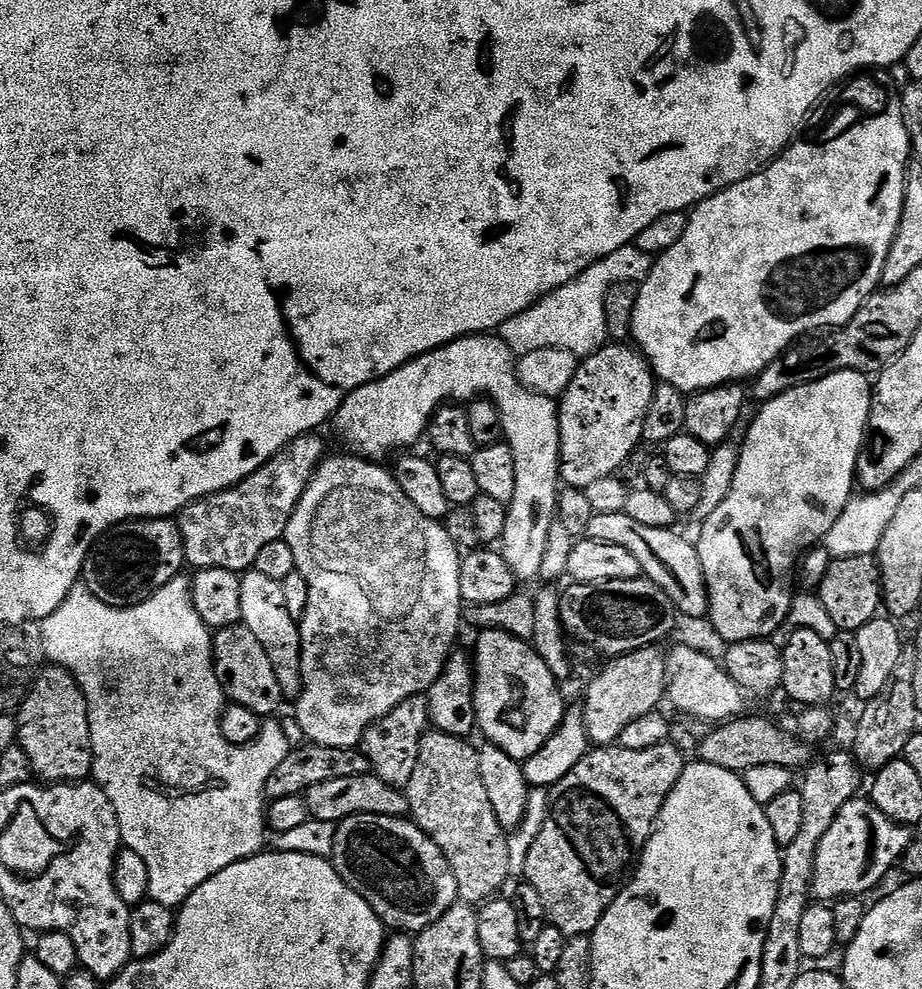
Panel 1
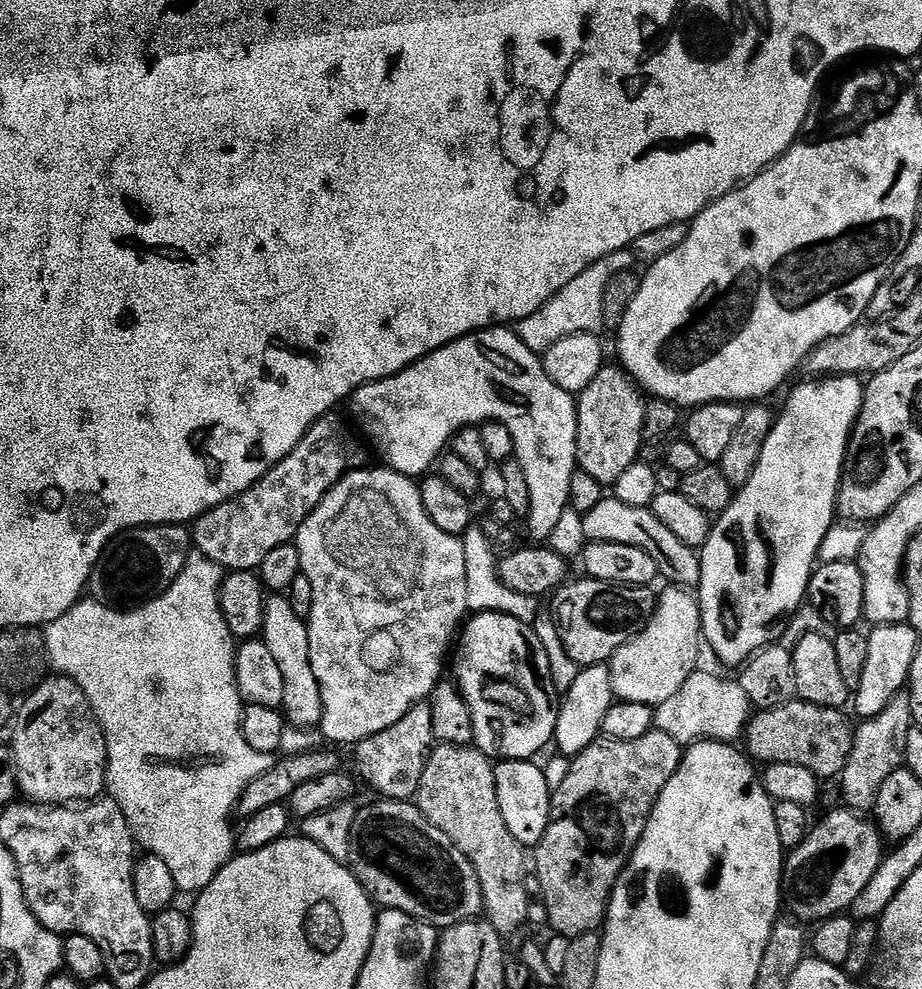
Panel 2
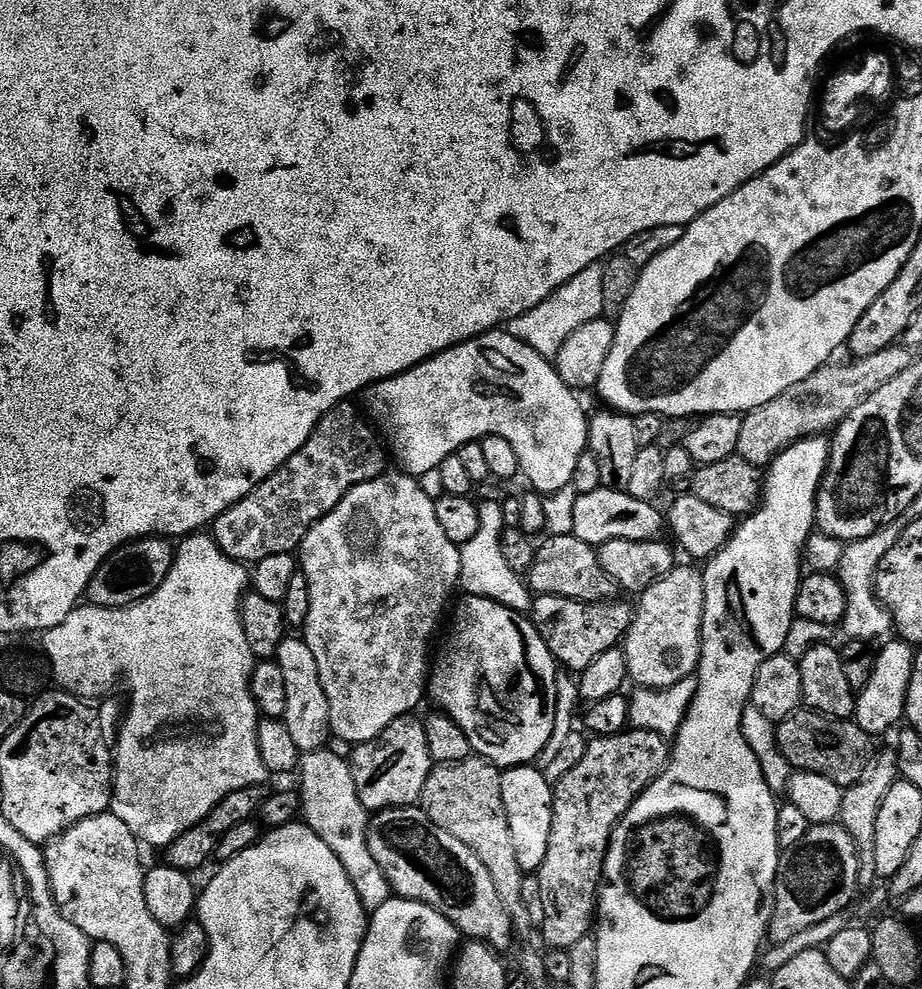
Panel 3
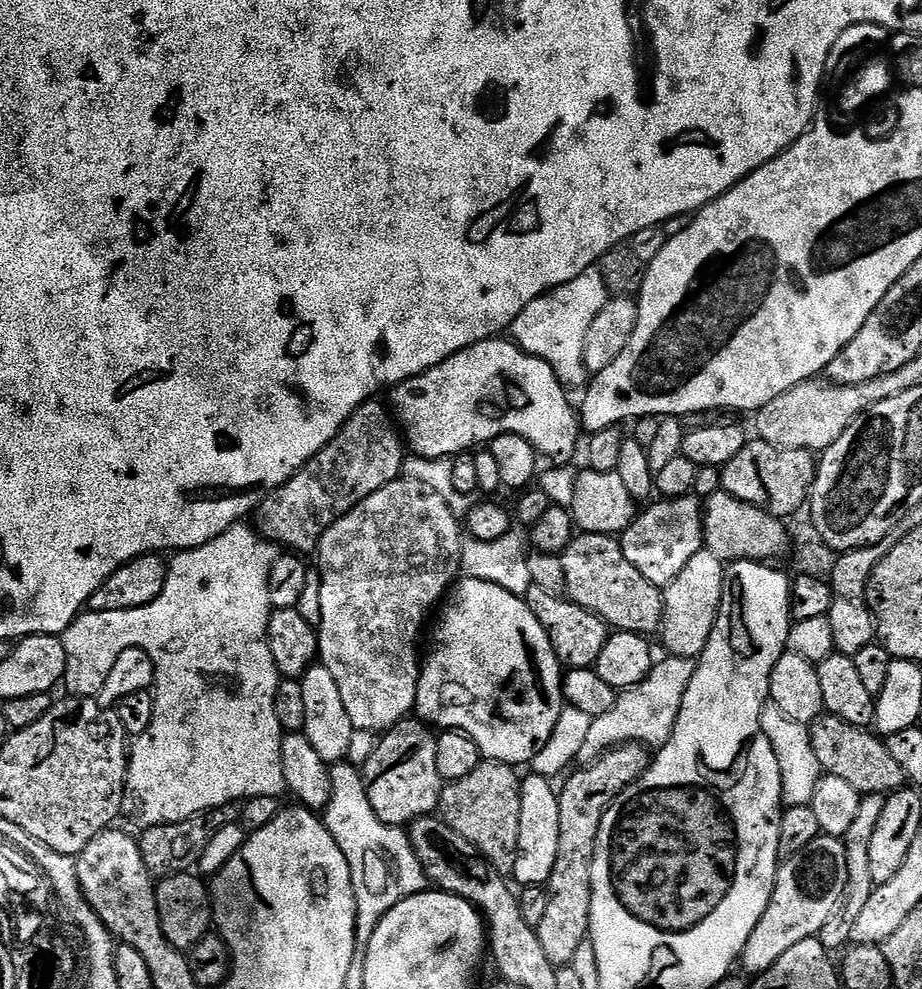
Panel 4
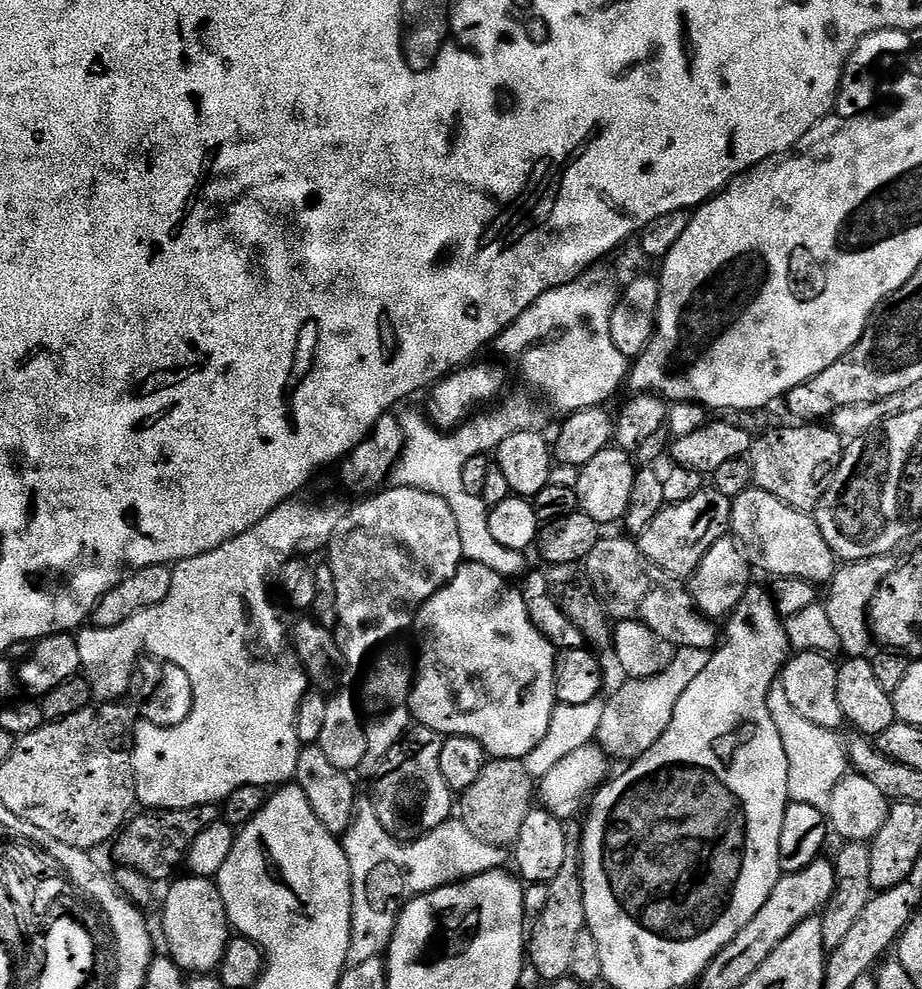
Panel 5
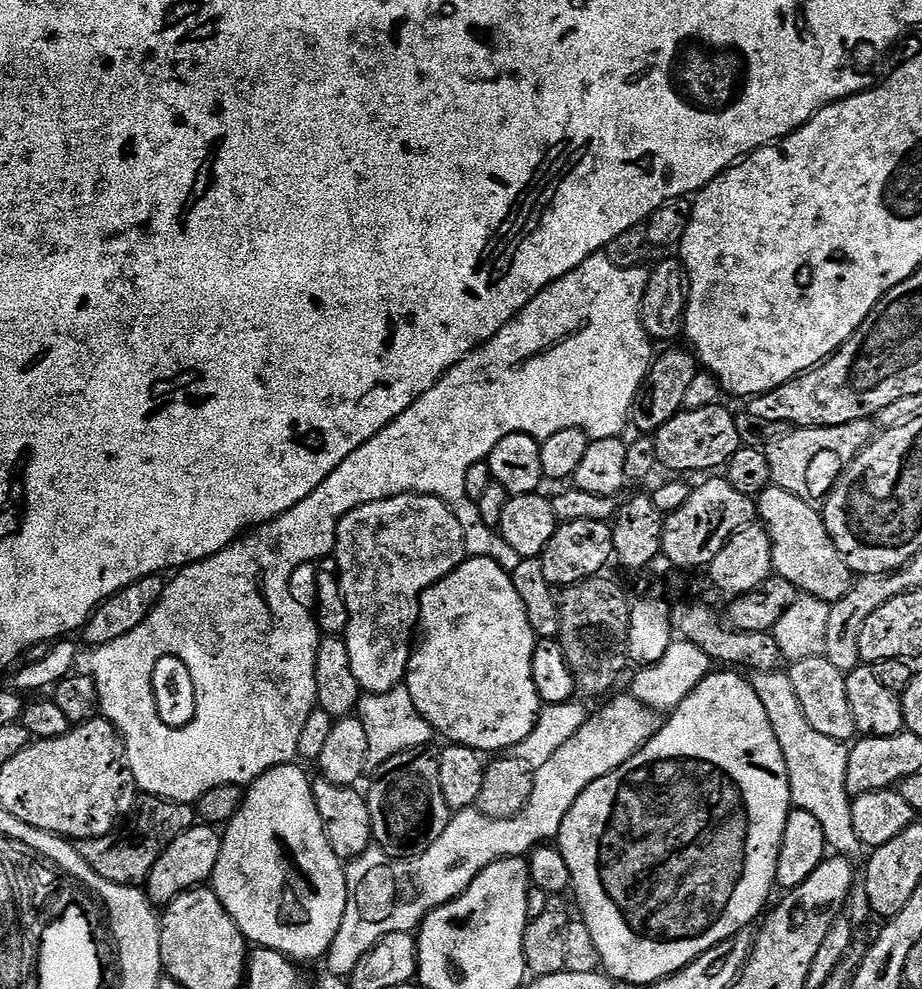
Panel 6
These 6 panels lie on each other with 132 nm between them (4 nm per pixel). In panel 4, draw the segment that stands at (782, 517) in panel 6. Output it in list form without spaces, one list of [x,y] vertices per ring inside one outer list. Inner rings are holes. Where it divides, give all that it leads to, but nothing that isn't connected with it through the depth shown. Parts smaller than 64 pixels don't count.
[[[718,491],[705,499],[704,510],[704,548],[725,562],[755,560],[757,562],[775,561],[775,556],[789,555],[790,537],[788,525],[781,517],[771,516],[764,508],[742,502],[726,491]]]

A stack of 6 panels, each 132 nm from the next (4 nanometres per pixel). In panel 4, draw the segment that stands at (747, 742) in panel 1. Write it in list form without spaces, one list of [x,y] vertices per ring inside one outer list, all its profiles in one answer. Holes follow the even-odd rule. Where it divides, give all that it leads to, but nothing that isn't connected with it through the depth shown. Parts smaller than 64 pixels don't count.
[[[827,714],[815,720],[810,731],[814,758],[818,758],[823,775],[842,778],[842,782],[854,786],[861,797],[891,794],[905,787],[906,777],[902,766],[898,766],[897,760],[890,755],[887,743],[875,731],[842,722],[837,716]]]

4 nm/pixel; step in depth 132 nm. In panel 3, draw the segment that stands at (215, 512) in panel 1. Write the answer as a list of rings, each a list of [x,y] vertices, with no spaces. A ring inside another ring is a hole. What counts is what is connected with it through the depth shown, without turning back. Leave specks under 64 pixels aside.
[[[345,402],[327,412],[312,431],[312,437],[270,479],[211,525],[212,539],[231,560],[255,566],[262,558],[270,558],[270,554],[286,554],[299,549],[308,531],[333,512],[350,490],[389,471],[390,456],[377,429],[362,412],[360,417],[354,405]]]

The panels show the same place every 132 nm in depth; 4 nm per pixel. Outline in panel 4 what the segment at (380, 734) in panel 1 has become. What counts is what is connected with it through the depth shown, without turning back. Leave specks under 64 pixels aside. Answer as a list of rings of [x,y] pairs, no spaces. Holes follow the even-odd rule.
[[[405,718],[375,741],[373,753],[363,764],[362,775],[370,806],[382,823],[408,826],[439,809],[442,781],[438,774],[436,737],[429,725],[416,718]]]

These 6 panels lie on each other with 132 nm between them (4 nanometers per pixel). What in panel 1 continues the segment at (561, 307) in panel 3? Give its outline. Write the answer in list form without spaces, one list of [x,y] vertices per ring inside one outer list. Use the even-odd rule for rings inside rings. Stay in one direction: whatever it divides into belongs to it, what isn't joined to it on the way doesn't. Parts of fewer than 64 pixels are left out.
[[[635,243],[622,246],[622,250],[606,254],[606,258],[594,262],[582,274],[578,274],[578,278],[566,282],[566,286],[558,286],[558,290],[543,296],[537,304],[522,310],[522,314],[514,314],[510,322],[498,329],[498,335],[517,354],[557,348],[570,350],[578,358],[589,356],[591,352],[603,348],[609,339],[604,313],[608,287],[618,282],[643,282],[650,274],[653,263],[654,257],[638,250]]]

